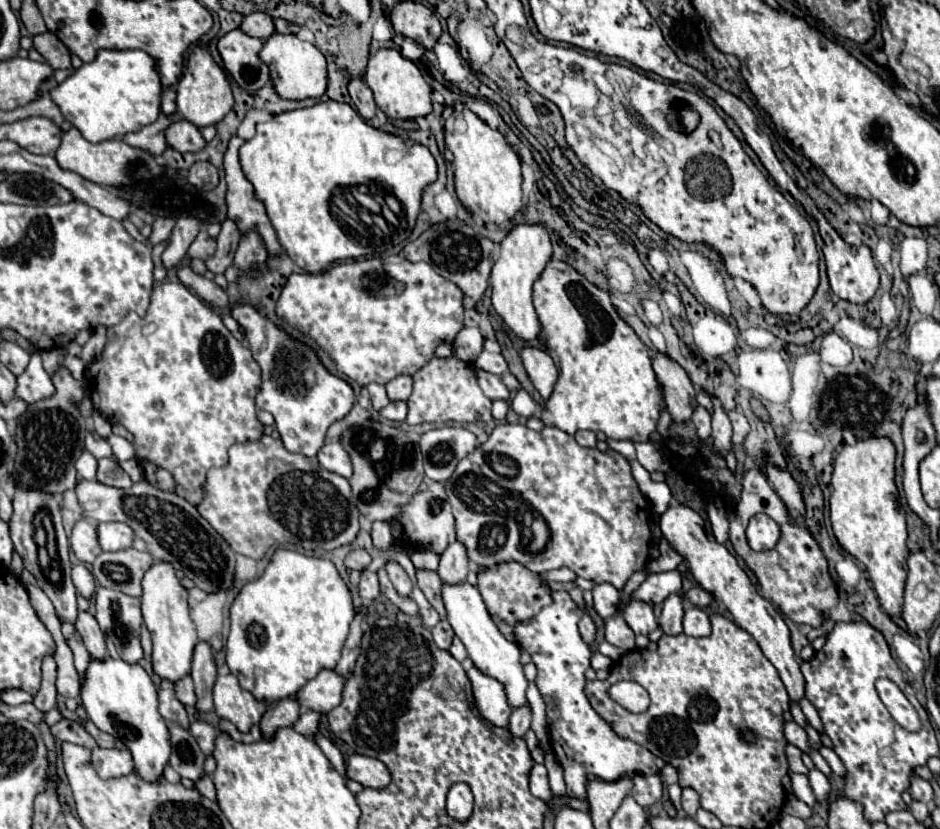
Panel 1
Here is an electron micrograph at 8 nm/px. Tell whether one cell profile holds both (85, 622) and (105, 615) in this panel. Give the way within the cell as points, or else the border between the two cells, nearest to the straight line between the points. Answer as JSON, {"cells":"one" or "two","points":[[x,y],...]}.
{"cells":"two","points":[[93,611],[94,617],[96,618],[96,621],[98,622],[98,625],[100,626],[100,629],[102,630],[102,633],[105,637],[107,654]]}

